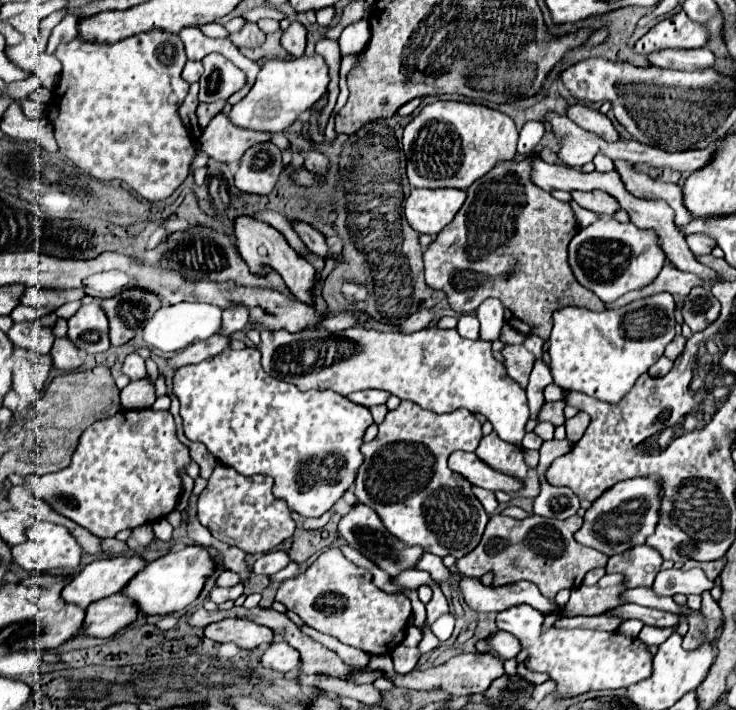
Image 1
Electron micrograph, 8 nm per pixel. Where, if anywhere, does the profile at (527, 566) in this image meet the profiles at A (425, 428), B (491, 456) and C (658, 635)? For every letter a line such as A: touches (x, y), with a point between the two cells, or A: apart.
A: touches (478, 542)
B: apart
C: apart

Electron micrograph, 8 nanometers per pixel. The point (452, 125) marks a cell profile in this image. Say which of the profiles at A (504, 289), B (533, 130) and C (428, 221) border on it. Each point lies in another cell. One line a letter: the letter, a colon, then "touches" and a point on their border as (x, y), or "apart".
A: touches (488, 171)
B: touches (517, 142)
C: touches (440, 188)

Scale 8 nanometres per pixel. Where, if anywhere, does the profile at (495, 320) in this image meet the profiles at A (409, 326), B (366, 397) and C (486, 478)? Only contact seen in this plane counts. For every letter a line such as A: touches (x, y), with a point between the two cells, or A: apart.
A: apart
B: apart
C: apart

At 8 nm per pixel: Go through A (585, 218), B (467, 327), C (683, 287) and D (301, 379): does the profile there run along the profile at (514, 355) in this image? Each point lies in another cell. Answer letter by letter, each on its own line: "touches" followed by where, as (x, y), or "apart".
A: apart
B: apart
C: apart
D: touches (511, 377)

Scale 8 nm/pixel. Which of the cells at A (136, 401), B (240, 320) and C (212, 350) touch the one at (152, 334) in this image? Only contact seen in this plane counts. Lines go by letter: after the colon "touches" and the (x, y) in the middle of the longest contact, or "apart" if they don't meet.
A: apart
B: touches (221, 321)
C: touches (197, 342)

